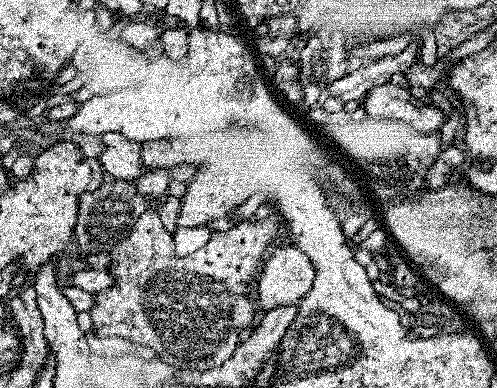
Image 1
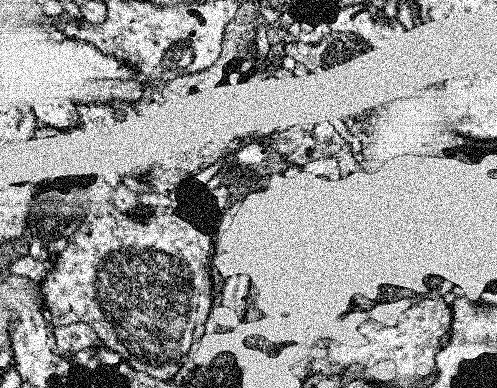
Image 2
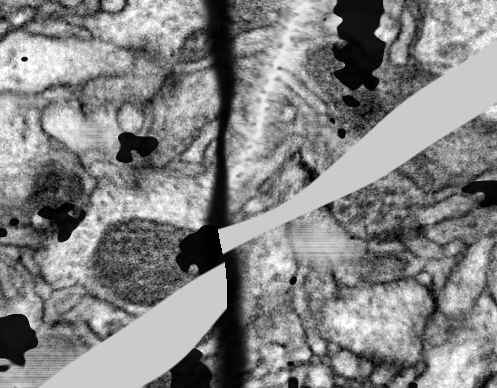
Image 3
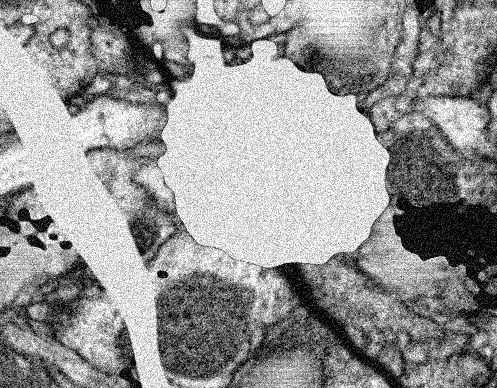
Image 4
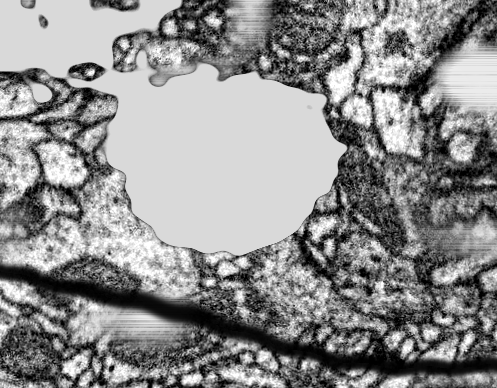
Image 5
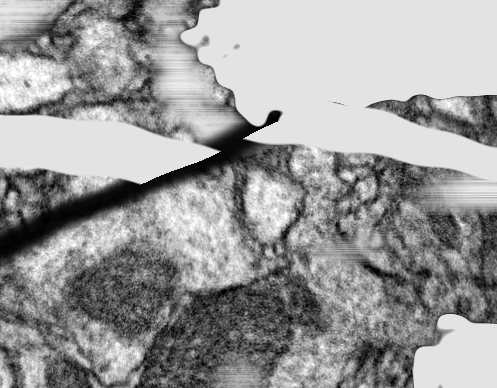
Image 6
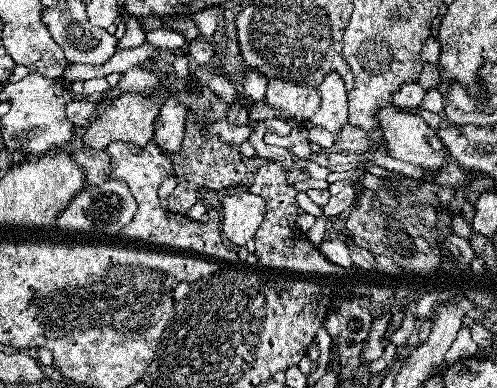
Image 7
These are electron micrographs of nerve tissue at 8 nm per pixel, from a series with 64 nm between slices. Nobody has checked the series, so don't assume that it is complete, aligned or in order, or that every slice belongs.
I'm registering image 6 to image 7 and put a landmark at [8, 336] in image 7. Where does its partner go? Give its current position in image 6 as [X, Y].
[20, 308]

